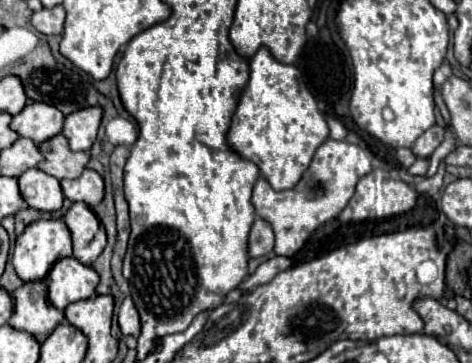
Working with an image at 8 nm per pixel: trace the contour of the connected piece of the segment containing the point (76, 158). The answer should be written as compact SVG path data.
M62 133L42 143L40 153L44 161L38 163L38 169L56 179L76 179L90 159L90 155L84 151L70 151Z

